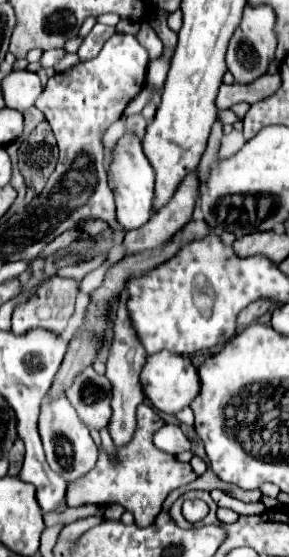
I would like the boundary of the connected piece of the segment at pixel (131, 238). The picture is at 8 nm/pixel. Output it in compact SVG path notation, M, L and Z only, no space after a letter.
M189 174L181 182L173 200L167 206L157 210L145 226L129 230L125 234L127 254L151 250L167 242L175 232L179 232L191 220L197 200L199 200L199 178L197 174Z

